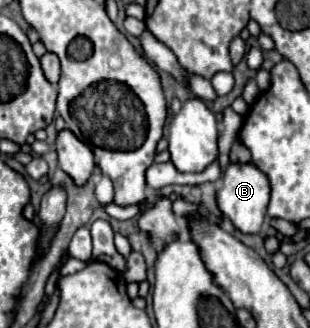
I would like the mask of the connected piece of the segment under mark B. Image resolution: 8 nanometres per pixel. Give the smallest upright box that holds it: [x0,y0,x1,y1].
[216,162,270,234]

